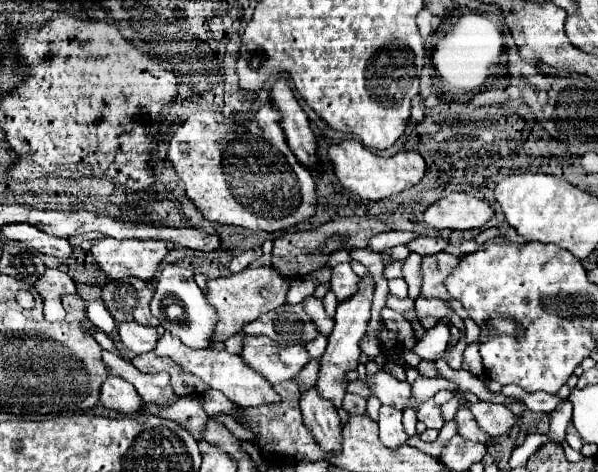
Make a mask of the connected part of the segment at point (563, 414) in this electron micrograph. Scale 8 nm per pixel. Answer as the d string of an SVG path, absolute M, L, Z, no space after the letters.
M565 401L563 405L559 405L559 407L551 413L549 437L551 437L553 441L563 441L569 423L571 423L571 403Z

